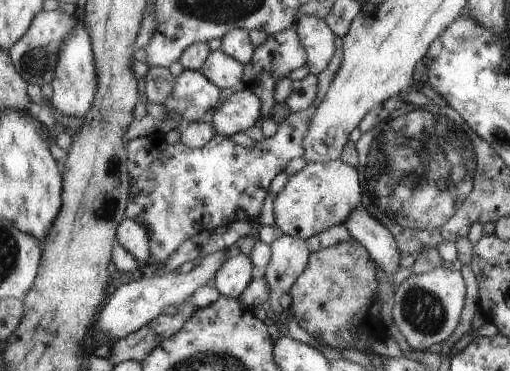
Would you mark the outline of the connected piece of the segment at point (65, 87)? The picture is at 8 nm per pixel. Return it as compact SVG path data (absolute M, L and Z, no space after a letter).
M79 24L62 45L52 86L53 94L50 100L63 116L84 118L92 108L98 88L97 60L93 49L93 39L84 24Z

